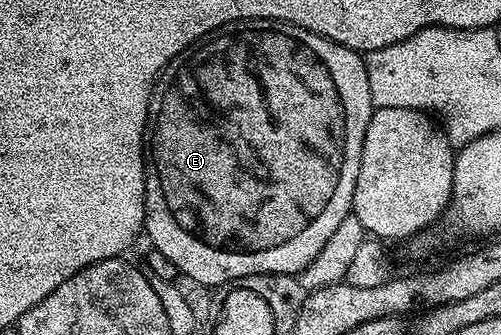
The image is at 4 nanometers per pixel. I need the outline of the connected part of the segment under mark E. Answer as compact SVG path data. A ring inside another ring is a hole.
M241 19L238 23L226 23L224 27L219 27L212 31L209 35L192 43L185 51L175 56L169 62L164 71L161 72L154 88L153 98L149 100L149 119L145 122L145 142L147 144L147 158L145 160L145 225L144 234L149 234L152 250L163 253L163 257L167 257L167 261L171 261L177 267L178 272L182 276L186 275L189 279L194 279L197 283L206 283L209 287L217 287L220 283L232 284L234 281L240 281L253 274L291 274L297 275L307 265L311 265L311 261L315 261L315 257L319 257L319 249L323 249L323 245L327 245L331 233L335 233L335 229L339 229L339 224L343 221L343 217L351 214L353 209L353 194L355 193L355 181L359 177L359 161L361 160L361 150L363 149L363 141L367 133L367 125L371 121L375 108L371 101L371 85L367 85L367 69L365 68L365 60L362 52L353 51L349 47L339 45L335 41L331 41L322 35L311 33L302 27L296 27L294 23L279 23L275 19Z

